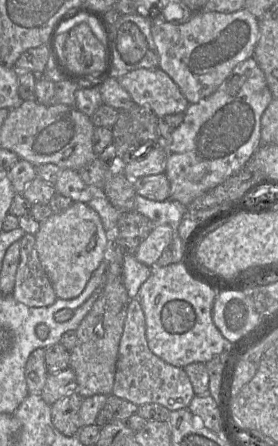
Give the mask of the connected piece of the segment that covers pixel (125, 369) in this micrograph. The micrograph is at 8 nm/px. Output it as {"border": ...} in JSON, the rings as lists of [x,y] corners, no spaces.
{"border":[[[131,299],[128,304],[123,334],[119,343],[112,395],[137,406],[157,403],[169,411],[188,408],[195,395],[184,369],[166,363],[149,349],[146,339],[145,315],[138,299]]]}

